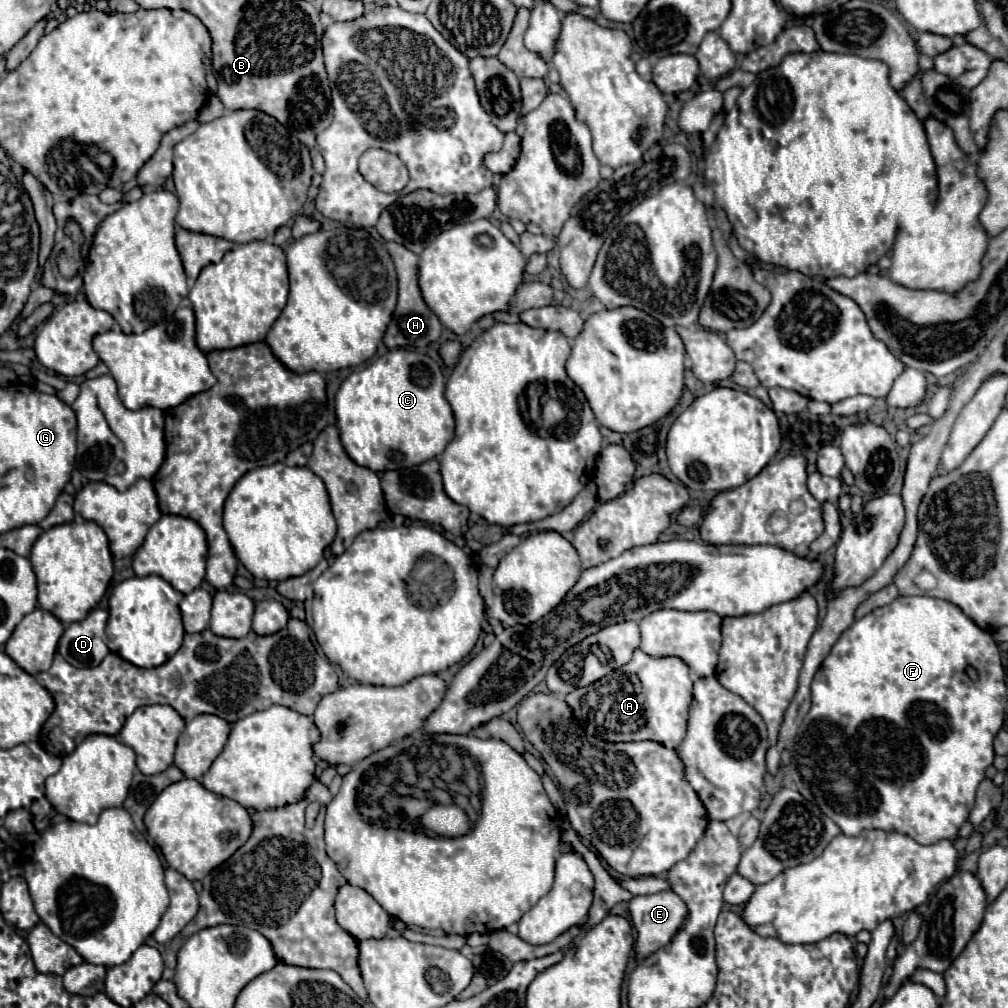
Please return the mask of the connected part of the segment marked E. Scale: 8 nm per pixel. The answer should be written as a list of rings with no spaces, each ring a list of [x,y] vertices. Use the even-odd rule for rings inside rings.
[[[662,890],[656,894],[648,894],[648,896],[634,896],[628,904],[630,904],[632,922],[638,930],[638,938],[636,938],[636,946],[634,946],[634,954],[636,954],[638,962],[644,960],[646,956],[654,954],[658,948],[666,946],[686,918],[686,904],[672,890]]]

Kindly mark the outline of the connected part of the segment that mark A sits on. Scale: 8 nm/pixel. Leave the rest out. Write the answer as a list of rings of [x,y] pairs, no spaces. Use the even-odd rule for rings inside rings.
[[[640,648],[622,668],[566,696],[568,706],[588,734],[608,742],[654,740],[666,748],[676,748],[686,736],[690,700],[692,678],[688,666],[680,658],[652,658]]]

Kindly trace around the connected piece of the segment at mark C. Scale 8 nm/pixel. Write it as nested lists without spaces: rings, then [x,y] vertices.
[[[402,348],[388,350],[384,356],[354,370],[340,386],[336,394],[336,418],[340,428],[342,446],[348,456],[358,464],[374,472],[412,468],[444,452],[454,438],[454,414],[444,398],[444,374],[430,356],[406,352]]]

